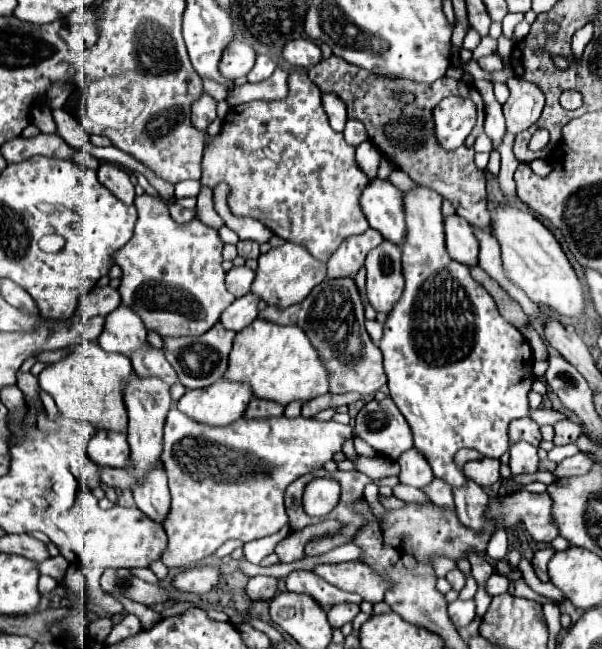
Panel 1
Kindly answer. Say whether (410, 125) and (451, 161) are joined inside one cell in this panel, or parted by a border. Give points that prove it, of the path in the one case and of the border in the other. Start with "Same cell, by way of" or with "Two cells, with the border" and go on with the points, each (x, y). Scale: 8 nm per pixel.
Same cell, by way of (430, 142)

